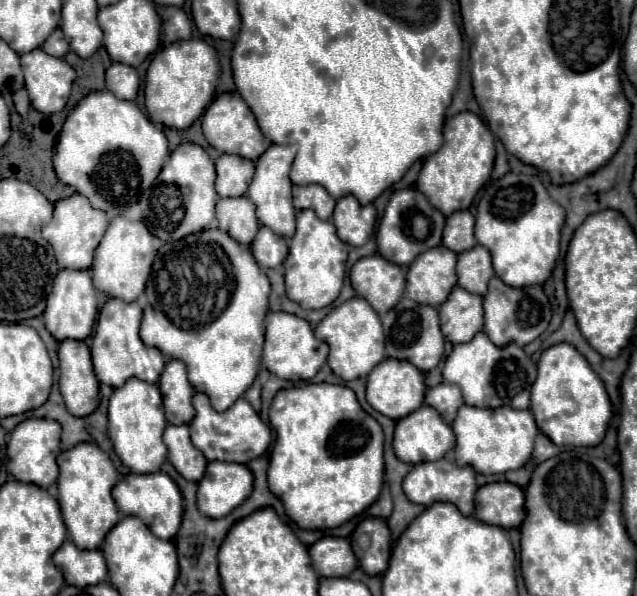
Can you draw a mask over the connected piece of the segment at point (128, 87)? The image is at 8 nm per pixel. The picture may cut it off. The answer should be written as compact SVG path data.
M111 64L105 72L107 90L123 100L135 100L139 90L139 76L137 70L127 64Z

